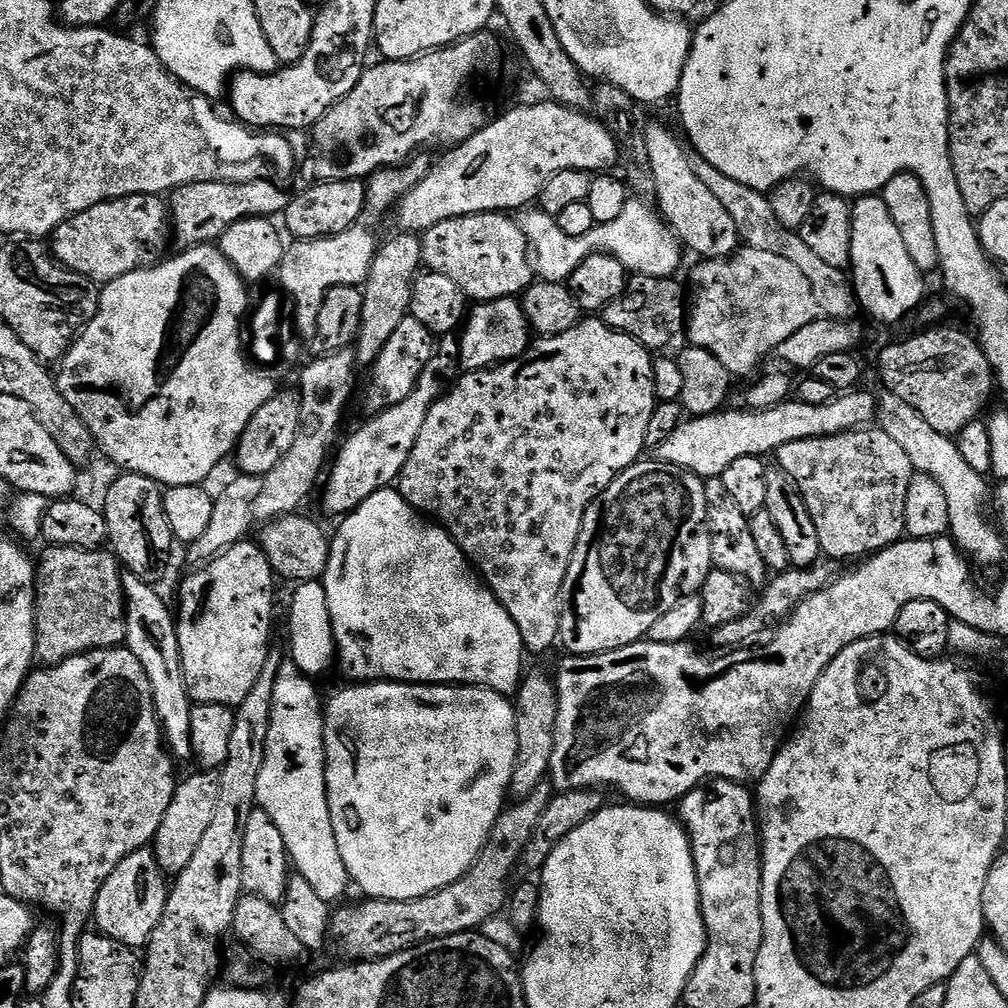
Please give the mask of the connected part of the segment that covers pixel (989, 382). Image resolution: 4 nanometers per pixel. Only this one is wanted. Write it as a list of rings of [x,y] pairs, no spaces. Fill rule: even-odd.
[[[932,328],[929,332],[920,332],[917,336],[902,341],[901,344],[886,345],[880,352],[880,378],[884,382],[883,387],[887,391],[893,392],[898,398],[902,398],[902,402],[906,402],[906,406],[914,406],[914,410],[918,410],[922,414],[922,418],[926,418],[926,422],[930,422],[930,426],[934,426],[934,430],[938,430],[938,434],[953,438],[959,436],[961,430],[966,426],[970,426],[970,422],[981,419],[982,413],[980,411],[987,406],[988,399],[992,396],[992,388],[994,392],[994,373],[986,354],[980,349],[979,339],[972,334],[967,336],[966,333],[959,332],[956,328]]]

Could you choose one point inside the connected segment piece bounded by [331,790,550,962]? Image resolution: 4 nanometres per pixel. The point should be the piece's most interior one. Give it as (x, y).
(380, 928)

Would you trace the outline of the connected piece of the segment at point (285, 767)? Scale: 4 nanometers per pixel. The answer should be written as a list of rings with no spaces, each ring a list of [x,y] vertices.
[[[291,662],[281,663],[280,673],[276,679],[274,686],[274,702],[272,703],[272,713],[270,714],[270,734],[266,738],[266,758],[262,762],[262,774],[258,774],[258,794],[256,802],[259,811],[268,815],[270,822],[274,822],[274,826],[278,826],[278,830],[282,833],[282,842],[286,842],[286,850],[291,867],[294,869],[295,875],[306,878],[306,882],[310,882],[310,887],[319,894],[324,900],[335,902],[344,896],[344,891],[350,888],[350,877],[346,870],[346,862],[342,862],[342,854],[338,850],[338,838],[334,838],[334,826],[330,818],[330,806],[328,805],[328,795],[326,794],[326,766],[324,765],[324,709],[325,701],[320,700],[320,692],[316,689],[317,681],[304,672],[300,667]]]

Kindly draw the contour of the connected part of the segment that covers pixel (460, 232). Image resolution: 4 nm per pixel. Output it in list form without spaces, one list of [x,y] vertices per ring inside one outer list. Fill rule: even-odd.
[[[483,212],[450,218],[423,233],[422,243],[423,267],[430,272],[446,274],[446,278],[453,280],[464,291],[469,301],[519,297],[534,283],[534,264],[530,259],[528,241],[511,215]]]

